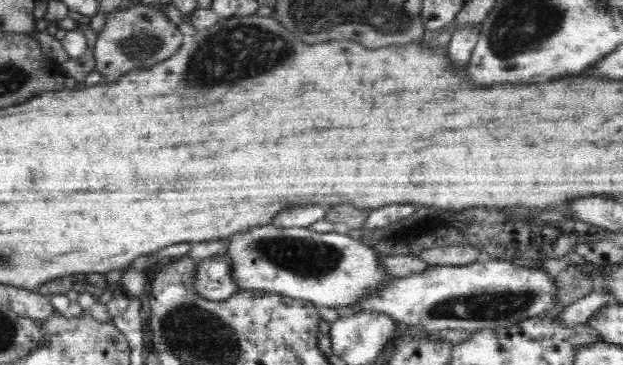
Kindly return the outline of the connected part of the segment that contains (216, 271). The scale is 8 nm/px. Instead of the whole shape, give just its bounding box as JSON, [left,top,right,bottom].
[195,256,240,300]

